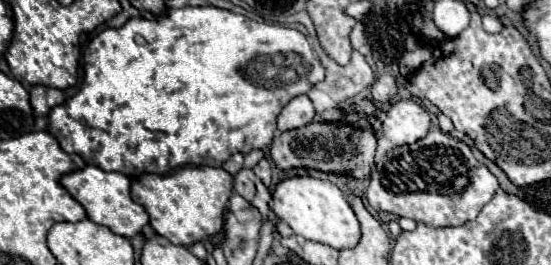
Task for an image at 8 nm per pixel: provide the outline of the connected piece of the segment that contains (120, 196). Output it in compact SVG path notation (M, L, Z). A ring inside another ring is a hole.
M87 165L85 169L79 169L79 171L65 175L61 179L61 183L85 207L87 217L91 221L109 227L117 235L131 239L137 233L141 233L141 229L149 223L147 211L131 199L131 179L123 173L107 173L99 167Z

